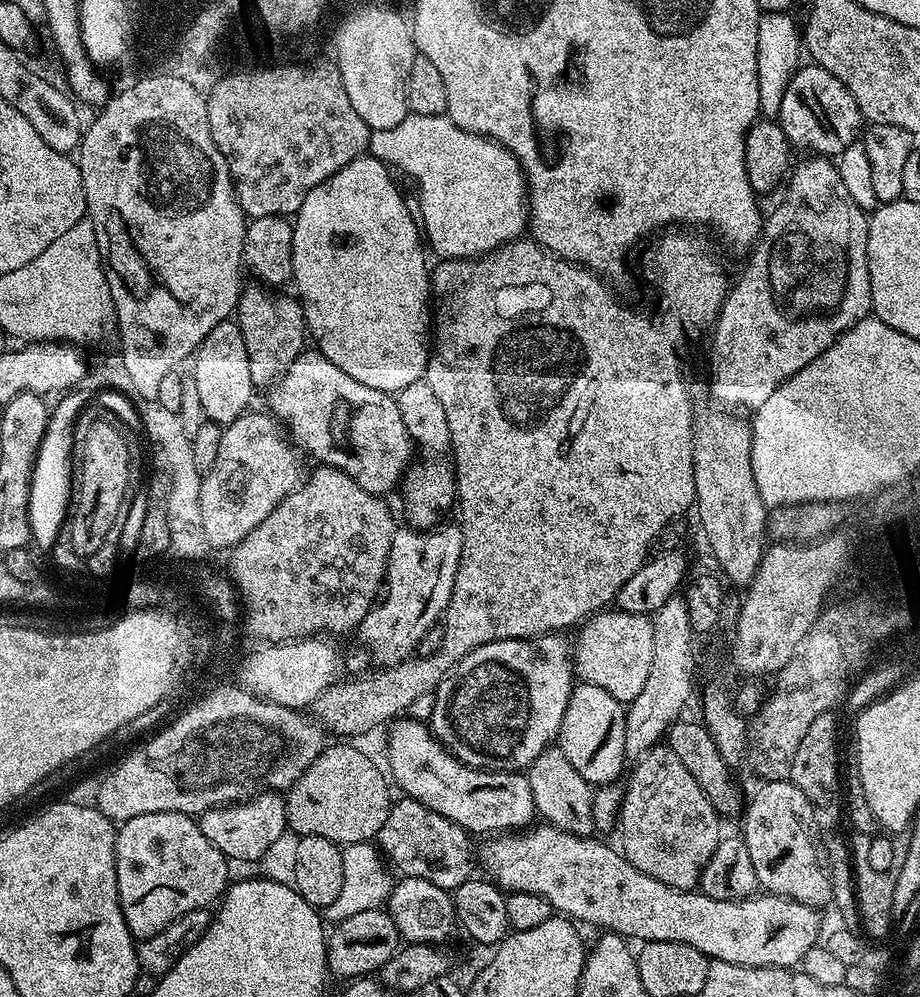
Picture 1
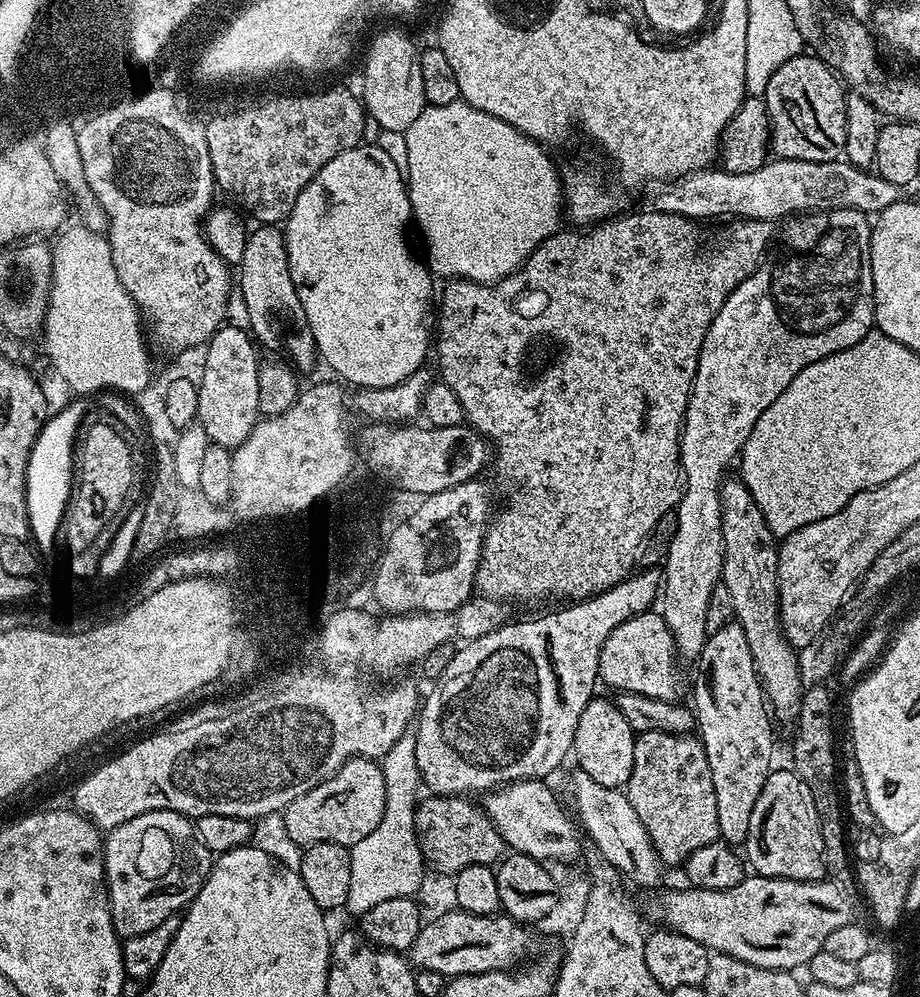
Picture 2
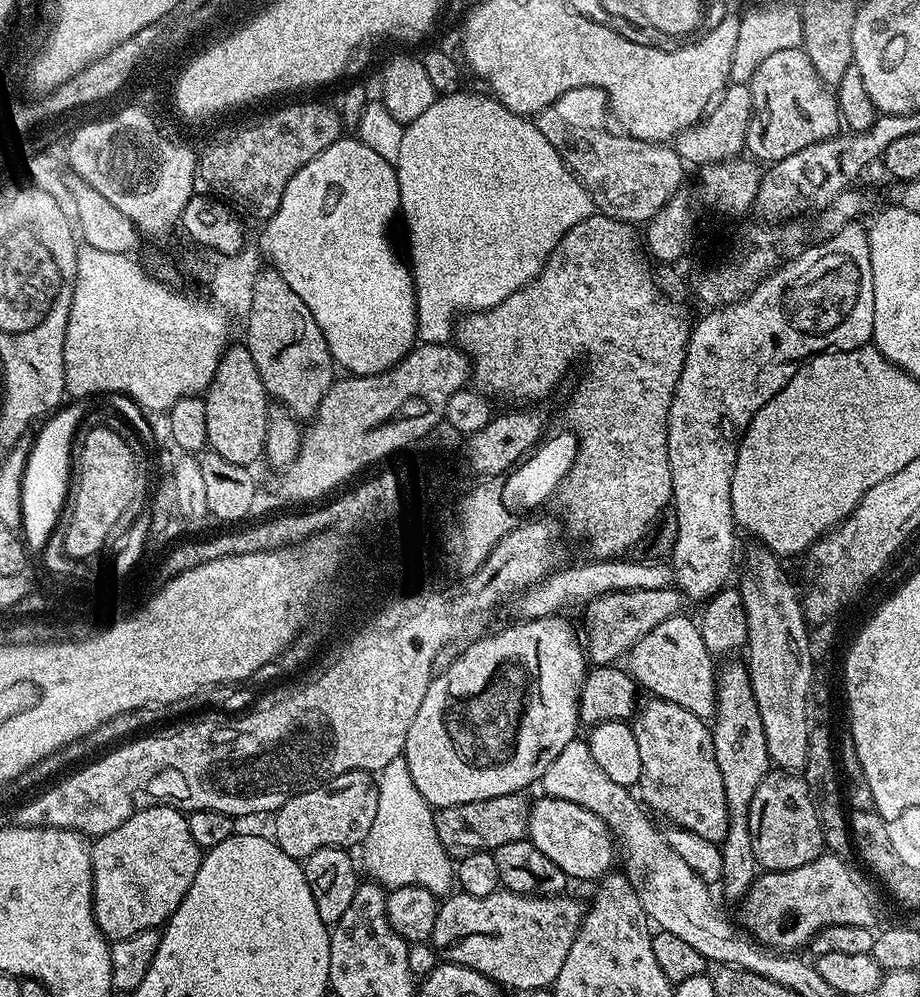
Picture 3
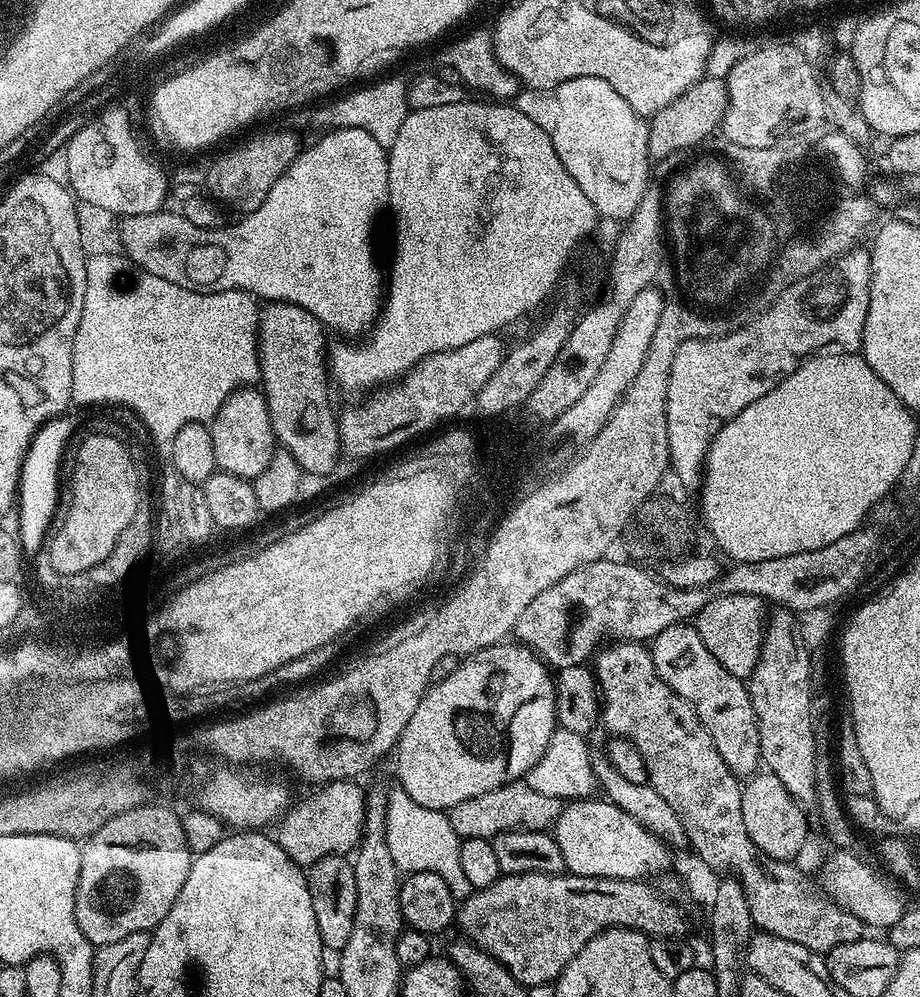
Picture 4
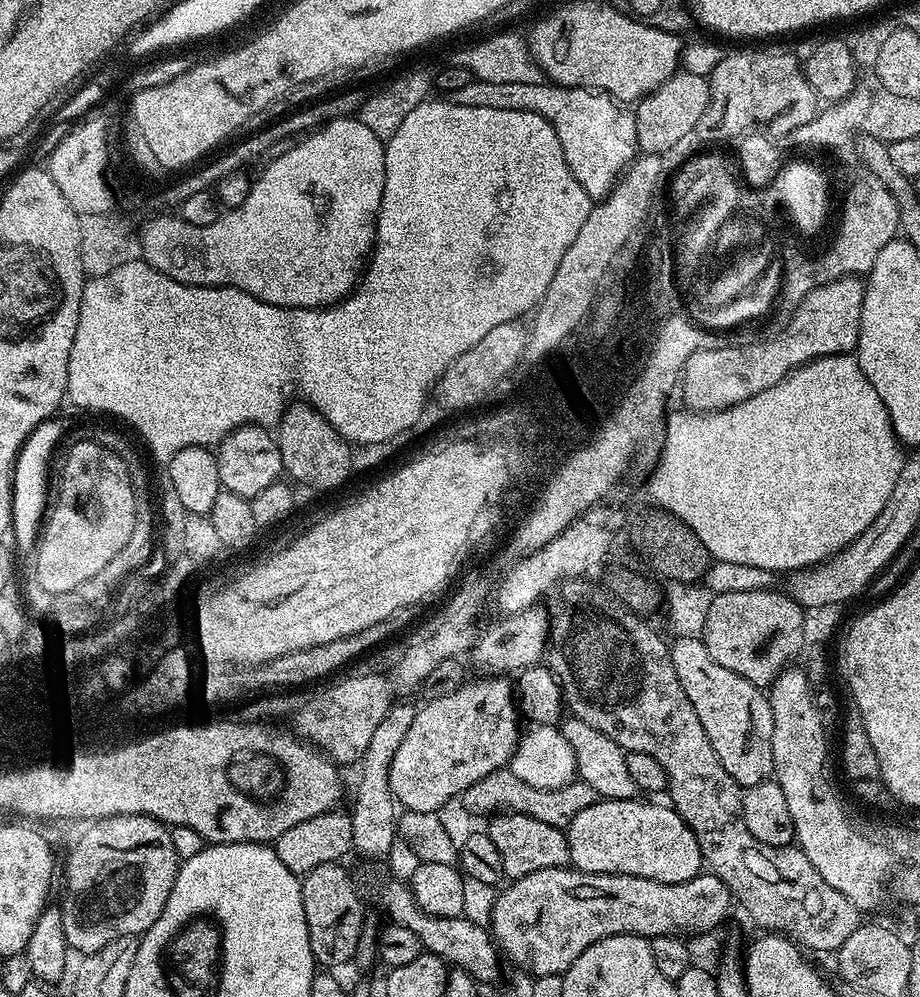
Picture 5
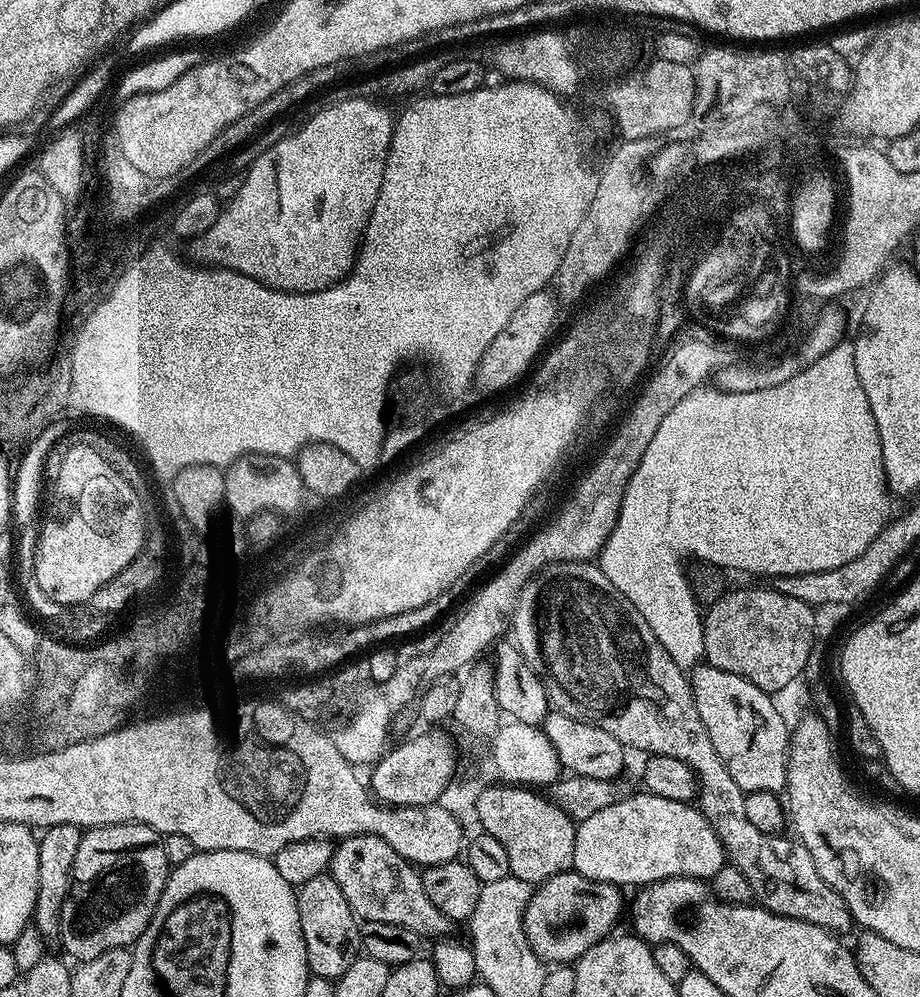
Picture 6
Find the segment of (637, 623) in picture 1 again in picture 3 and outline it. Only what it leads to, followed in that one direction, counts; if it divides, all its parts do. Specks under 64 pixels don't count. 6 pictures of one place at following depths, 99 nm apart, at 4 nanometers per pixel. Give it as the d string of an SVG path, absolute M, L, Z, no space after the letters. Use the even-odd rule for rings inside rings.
M687 614L666 618L626 653L627 671L641 689L655 699L674 702L690 714L708 722L716 714L716 681L718 668L712 665L713 653L702 642L699 623Z

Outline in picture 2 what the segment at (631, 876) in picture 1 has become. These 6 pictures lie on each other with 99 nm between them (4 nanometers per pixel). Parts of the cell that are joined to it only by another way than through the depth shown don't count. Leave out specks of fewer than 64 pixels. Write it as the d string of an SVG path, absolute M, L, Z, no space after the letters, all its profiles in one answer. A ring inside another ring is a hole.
M748 874L742 882L738 882L738 886L730 886L725 892L709 888L683 887L661 894L660 901L652 912L653 918L661 920L665 929L686 934L686 938L694 938L694 942L708 949L709 953L721 952L763 968L803 969L810 962L810 958L814 958L814 954L822 951L826 938L830 938L834 930L851 924L854 920L852 904L844 893L847 891L828 878L787 880Z

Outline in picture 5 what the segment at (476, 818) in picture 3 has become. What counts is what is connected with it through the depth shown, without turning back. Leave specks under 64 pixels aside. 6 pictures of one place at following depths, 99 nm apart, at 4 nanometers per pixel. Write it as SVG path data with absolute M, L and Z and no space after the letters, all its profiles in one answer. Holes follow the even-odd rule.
M507 767L500 768L494 774L486 774L486 778L474 782L474 786L470 786L458 798L459 803L464 803L465 810L476 816L488 818L502 812L517 812L538 818L538 822L546 822L546 826L561 830L567 829L574 818L578 818L578 814L586 810L586 806L594 806L597 799L594 786L586 786L586 782L579 778L558 790L538 790L535 786L522 782L522 778L516 777Z

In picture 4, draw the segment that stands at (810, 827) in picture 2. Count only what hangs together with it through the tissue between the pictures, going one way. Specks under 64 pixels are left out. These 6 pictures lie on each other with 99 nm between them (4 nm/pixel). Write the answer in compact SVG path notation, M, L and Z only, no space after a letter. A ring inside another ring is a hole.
M767 770L757 771L741 787L742 794L742 822L746 826L746 834L750 834L750 842L775 860L795 861L796 855L804 848L804 843L808 840L808 816L800 801L795 800L778 782L774 773Z

